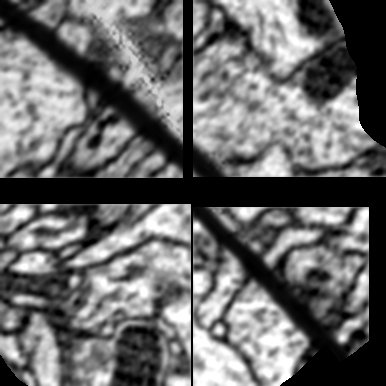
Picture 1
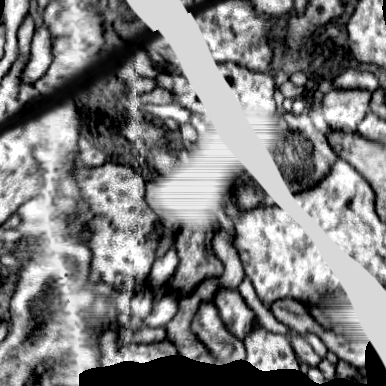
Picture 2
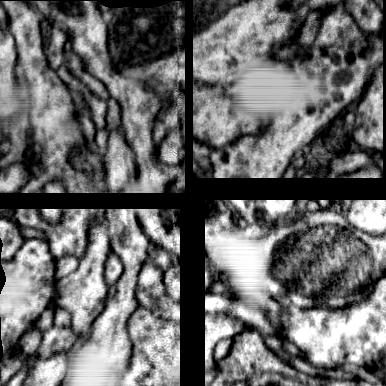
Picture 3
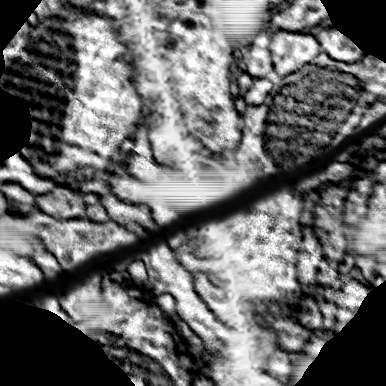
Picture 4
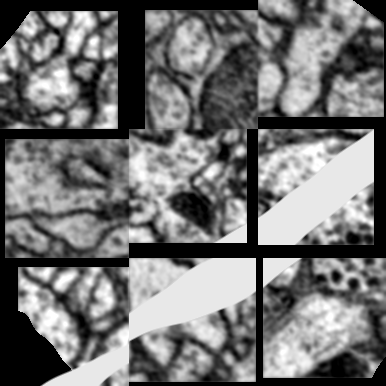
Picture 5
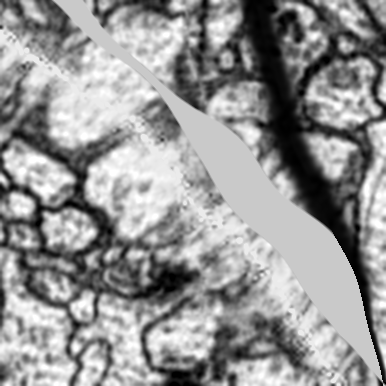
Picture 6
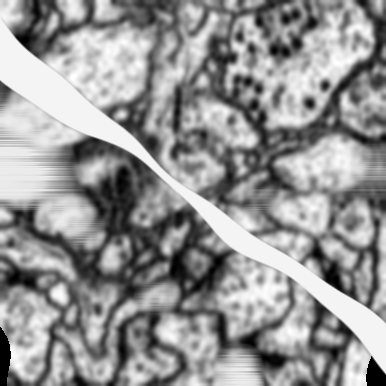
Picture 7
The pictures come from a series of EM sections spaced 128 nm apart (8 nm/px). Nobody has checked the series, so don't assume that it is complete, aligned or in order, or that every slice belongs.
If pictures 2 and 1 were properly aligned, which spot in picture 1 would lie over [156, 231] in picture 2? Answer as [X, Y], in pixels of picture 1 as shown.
[115, 256]

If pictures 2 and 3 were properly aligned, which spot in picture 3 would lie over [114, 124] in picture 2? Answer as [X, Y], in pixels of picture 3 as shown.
[149, 233]

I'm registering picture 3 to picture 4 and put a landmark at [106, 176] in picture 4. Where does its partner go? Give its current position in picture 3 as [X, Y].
[138, 121]

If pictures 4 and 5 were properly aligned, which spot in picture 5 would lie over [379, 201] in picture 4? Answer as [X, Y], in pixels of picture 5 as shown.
[68, 62]

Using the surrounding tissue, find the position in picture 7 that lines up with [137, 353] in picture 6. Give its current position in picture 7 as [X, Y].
[108, 351]

